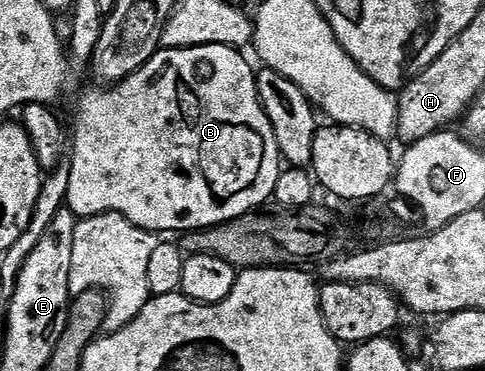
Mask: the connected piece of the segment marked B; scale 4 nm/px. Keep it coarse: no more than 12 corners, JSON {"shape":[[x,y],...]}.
{"shape":[[159,48],[78,101],[66,205],[155,235],[261,210],[255,66]]}

